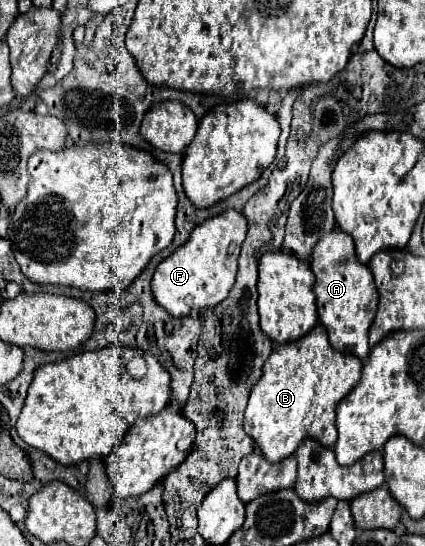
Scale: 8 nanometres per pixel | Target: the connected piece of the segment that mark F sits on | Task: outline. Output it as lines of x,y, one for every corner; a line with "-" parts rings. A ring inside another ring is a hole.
232,208
198,224
198,228
194,228
190,234
190,240
186,240
182,248
174,250
166,260
158,264
152,278
152,292
156,302
164,306
172,316
188,316
192,310
204,310
208,306
220,304
234,286
236,262
240,244
246,238
246,230
246,216

